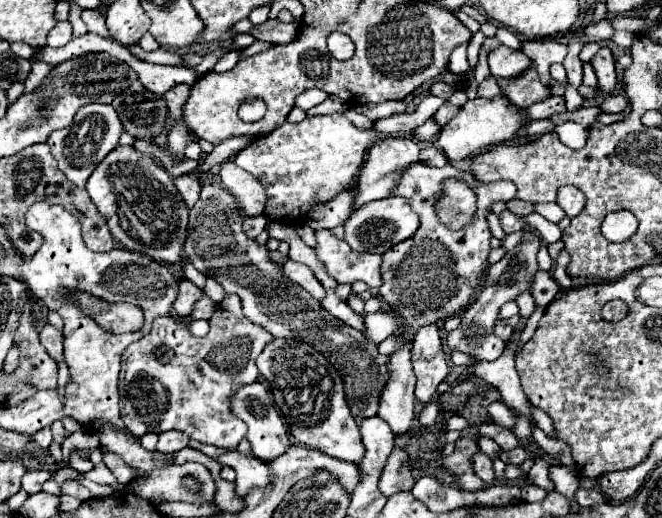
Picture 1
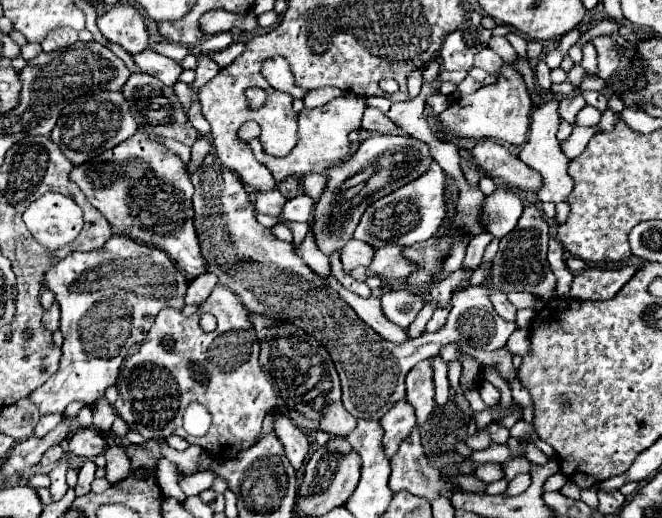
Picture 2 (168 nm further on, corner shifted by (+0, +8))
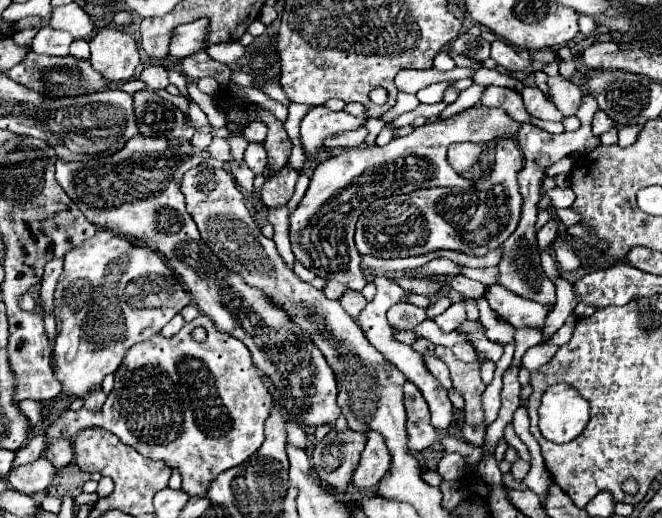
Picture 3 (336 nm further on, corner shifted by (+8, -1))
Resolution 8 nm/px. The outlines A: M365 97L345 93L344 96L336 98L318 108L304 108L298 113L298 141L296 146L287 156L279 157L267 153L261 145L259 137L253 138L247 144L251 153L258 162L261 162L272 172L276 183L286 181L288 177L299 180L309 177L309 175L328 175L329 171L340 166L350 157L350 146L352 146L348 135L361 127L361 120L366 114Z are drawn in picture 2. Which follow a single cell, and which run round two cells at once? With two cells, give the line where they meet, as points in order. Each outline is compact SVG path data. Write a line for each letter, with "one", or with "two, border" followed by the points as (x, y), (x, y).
A: one

